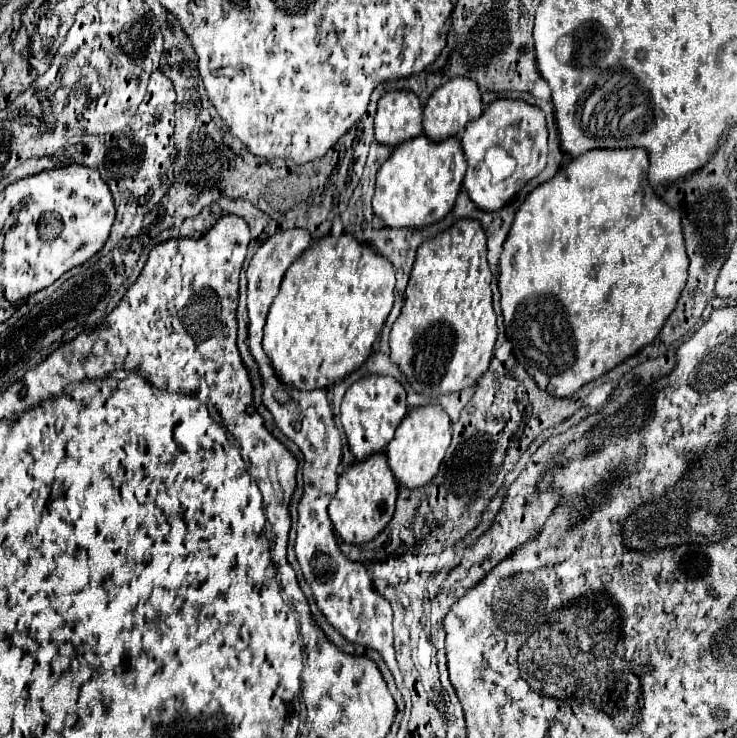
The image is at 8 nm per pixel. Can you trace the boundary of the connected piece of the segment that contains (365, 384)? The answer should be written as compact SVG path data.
M363 377L353 383L341 403L341 423L349 441L349 449L357 461L373 453L383 453L393 439L399 423L407 413L405 389L393 377Z

